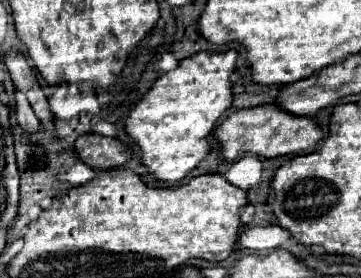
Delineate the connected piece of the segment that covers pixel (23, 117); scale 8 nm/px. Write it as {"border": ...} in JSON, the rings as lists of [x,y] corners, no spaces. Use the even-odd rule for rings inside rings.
{"border":[[[22,93],[16,95],[16,119],[26,133],[40,133],[40,121]]]}

